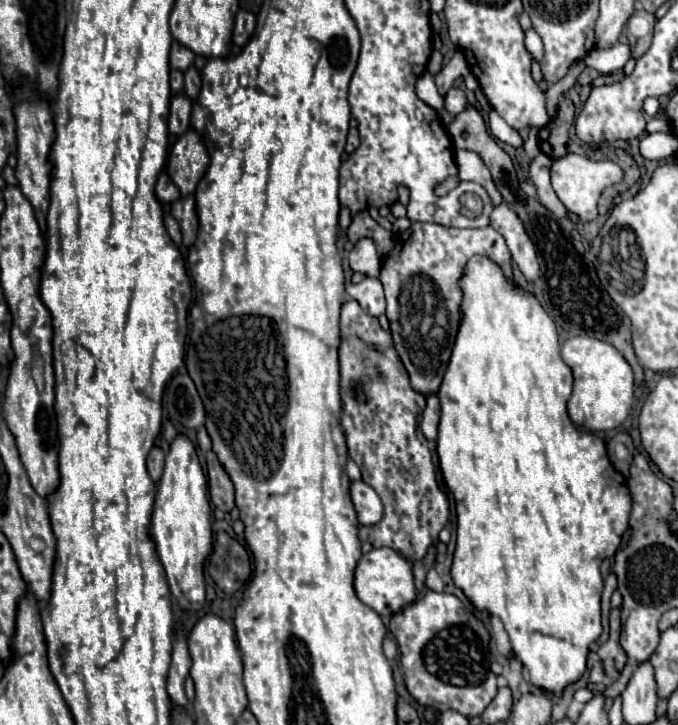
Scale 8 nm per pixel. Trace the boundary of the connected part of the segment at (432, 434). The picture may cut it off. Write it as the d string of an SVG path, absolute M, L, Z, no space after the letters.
M429 393L427 395L427 407L423 411L423 421L421 421L423 435L429 441L437 439L437 423L439 423L439 399L435 393Z

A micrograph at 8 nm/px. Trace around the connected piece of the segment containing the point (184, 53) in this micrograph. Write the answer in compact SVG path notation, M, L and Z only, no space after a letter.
M173 41L171 45L171 67L173 69L179 69L179 71L185 71L195 59L195 53L191 49L187 49L185 45L181 45L179 41Z

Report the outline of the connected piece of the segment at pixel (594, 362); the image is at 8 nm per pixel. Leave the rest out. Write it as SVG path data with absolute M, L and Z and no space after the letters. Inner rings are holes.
M569 337L561 349L563 361L573 369L575 385L569 399L569 417L575 425L585 425L591 431L607 431L619 427L633 405L633 371L623 355L609 343L593 337Z

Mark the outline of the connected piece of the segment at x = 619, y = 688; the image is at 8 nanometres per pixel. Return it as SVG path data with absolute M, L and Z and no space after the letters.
M627 663L625 665L625 669L621 671L621 677L613 683L613 685L609 685L605 691L603 691L603 695L605 697L609 697L609 699L615 699L615 697L619 697L621 693L623 693L623 689L627 687L627 681L629 681L629 677L631 677L631 671L633 671L633 663Z

